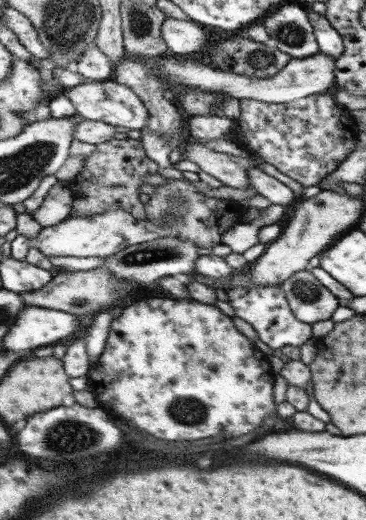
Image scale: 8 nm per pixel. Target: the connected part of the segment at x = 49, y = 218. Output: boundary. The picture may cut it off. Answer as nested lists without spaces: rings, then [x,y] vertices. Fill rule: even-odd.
[[[56,181],[42,199],[40,206],[31,217],[42,227],[49,227],[62,222],[69,217],[73,201],[69,184],[66,181]]]

